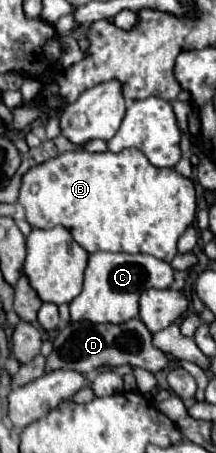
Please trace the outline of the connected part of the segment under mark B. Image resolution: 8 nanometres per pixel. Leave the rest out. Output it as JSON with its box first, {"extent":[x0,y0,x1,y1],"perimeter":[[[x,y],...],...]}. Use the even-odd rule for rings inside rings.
{"extent":[19,147,195,263],"perimeter":[[[131,147],[119,153],[87,153],[67,151],[33,169],[23,177],[19,203],[25,207],[27,221],[37,229],[51,229],[63,225],[71,237],[87,251],[111,251],[111,253],[149,253],[157,259],[171,263],[177,255],[177,239],[187,227],[195,223],[195,187],[191,179],[179,175],[173,169],[161,169],[147,161],[147,157]]]}

